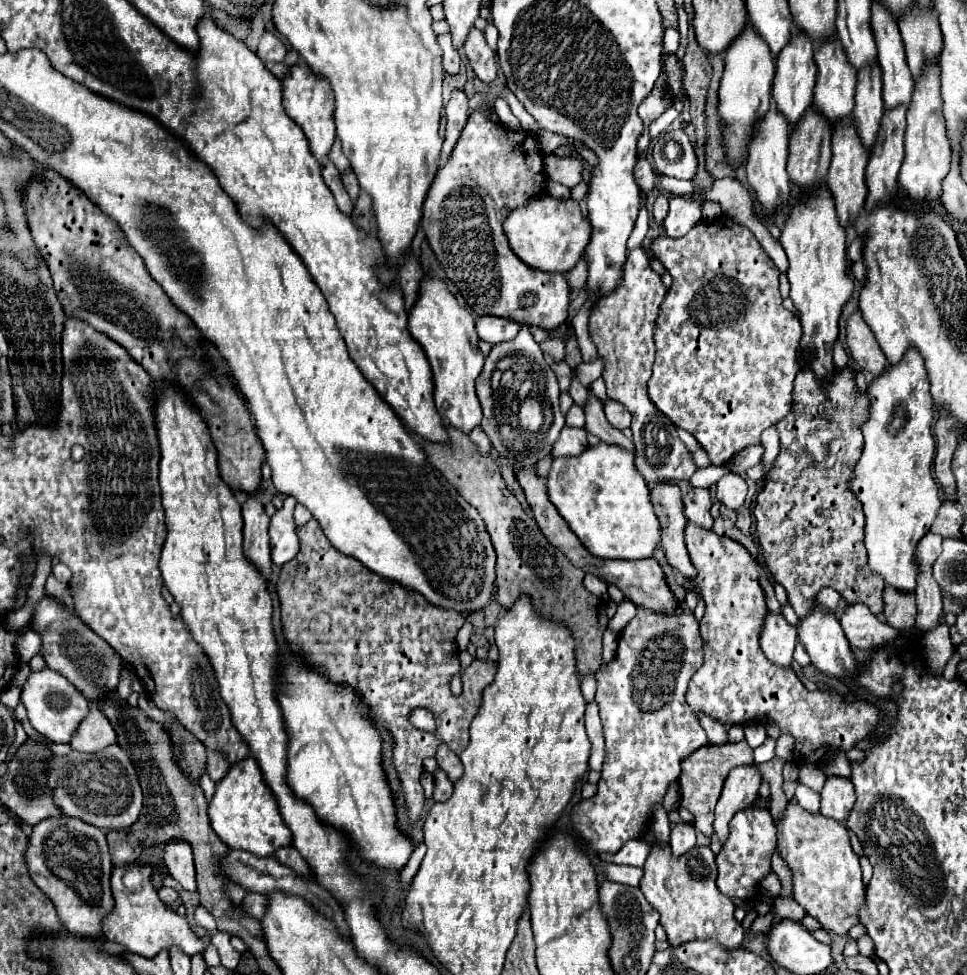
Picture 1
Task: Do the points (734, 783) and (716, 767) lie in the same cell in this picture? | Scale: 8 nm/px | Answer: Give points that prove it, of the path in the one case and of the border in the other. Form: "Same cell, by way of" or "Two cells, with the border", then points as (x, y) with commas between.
Two cells, with the border (714, 833), (714, 811), (723, 789), (725, 778), (727, 778), (733, 768), (754, 763)

